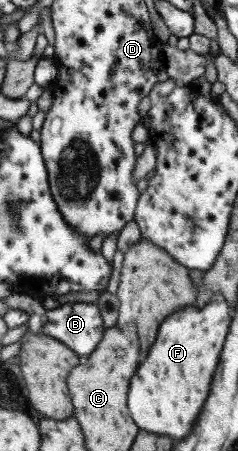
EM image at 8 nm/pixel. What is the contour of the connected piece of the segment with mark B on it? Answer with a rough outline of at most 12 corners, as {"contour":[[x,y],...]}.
{"contour":[[95,304],[45,309],[30,332],[55,338],[80,359],[104,328]]}

